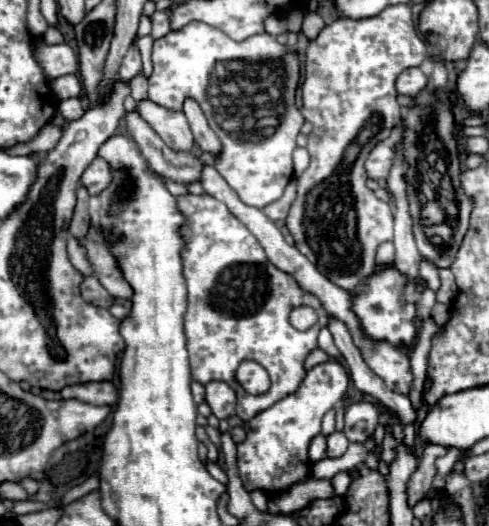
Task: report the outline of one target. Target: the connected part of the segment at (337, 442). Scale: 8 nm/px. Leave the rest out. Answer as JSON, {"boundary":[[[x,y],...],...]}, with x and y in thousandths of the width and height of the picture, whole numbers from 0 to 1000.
{"boundary":[[[679,821],[671,829],[671,871],[691,871],[708,859],[712,852],[712,833],[703,829],[703,821]]]}

